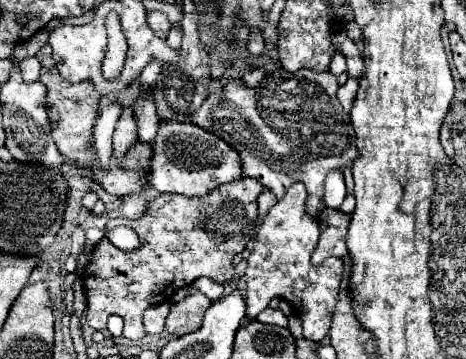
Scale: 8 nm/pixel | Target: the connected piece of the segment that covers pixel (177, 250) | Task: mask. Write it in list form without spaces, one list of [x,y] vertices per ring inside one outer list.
[[[239,177],[239,181],[227,183],[227,185],[219,185],[217,189],[213,189],[211,193],[203,195],[203,197],[185,197],[185,195],[159,195],[151,201],[147,201],[145,205],[145,213],[131,221],[131,219],[109,219],[107,229],[113,229],[117,225],[127,225],[131,227],[139,239],[141,239],[141,247],[133,253],[125,253],[121,249],[117,249],[115,245],[111,245],[109,241],[101,241],[93,255],[91,261],[87,263],[81,279],[83,279],[83,287],[85,287],[85,295],[87,295],[87,309],[85,309],[85,317],[89,327],[103,331],[105,329],[105,321],[111,313],[123,317],[125,321],[125,329],[123,329],[123,337],[127,339],[143,339],[145,327],[143,327],[143,313],[147,307],[151,305],[159,305],[163,303],[163,299],[169,299],[175,289],[187,287],[191,285],[195,279],[199,277],[209,277],[217,283],[227,283],[233,277],[233,257],[237,253],[241,253],[245,249],[245,243],[255,235],[255,227],[257,227],[257,195],[263,191],[263,187],[259,185],[259,181],[251,179],[251,177]]]

